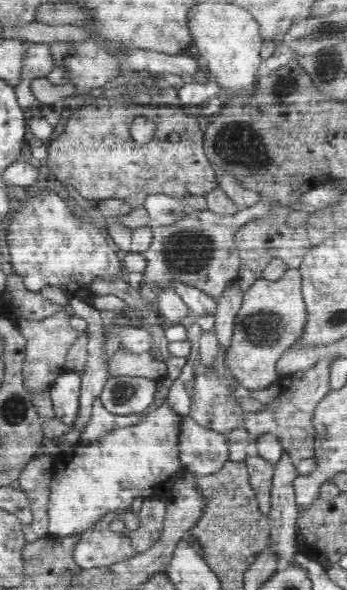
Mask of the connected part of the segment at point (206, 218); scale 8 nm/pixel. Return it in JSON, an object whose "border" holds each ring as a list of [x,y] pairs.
{"border":[[[261,199],[254,206],[239,210],[233,215],[216,215],[206,210],[189,210],[180,220],[166,226],[152,226],[153,242],[143,254],[147,260],[142,282],[164,284],[170,287],[174,281],[198,287],[218,300],[223,290],[239,279],[241,263],[236,248],[236,232],[249,222],[261,220],[272,211],[272,203]]]}

